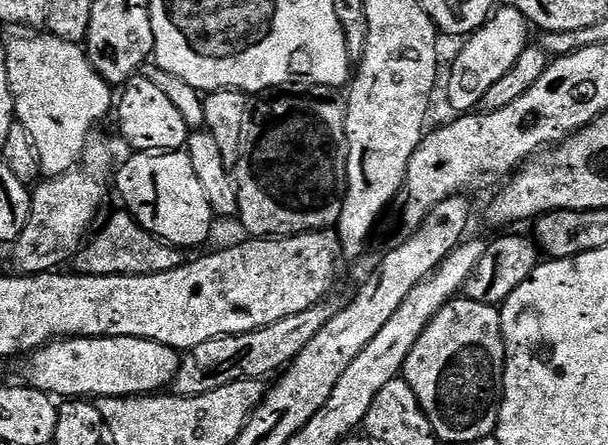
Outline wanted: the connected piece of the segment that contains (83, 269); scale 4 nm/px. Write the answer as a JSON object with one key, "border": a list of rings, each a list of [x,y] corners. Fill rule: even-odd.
{"border":[[[129,212],[121,213],[112,215],[106,227],[98,235],[95,233],[74,255],[72,266],[77,273],[88,276],[152,276],[156,272],[172,272],[172,268],[182,265],[184,255],[179,247],[148,233]]]}

